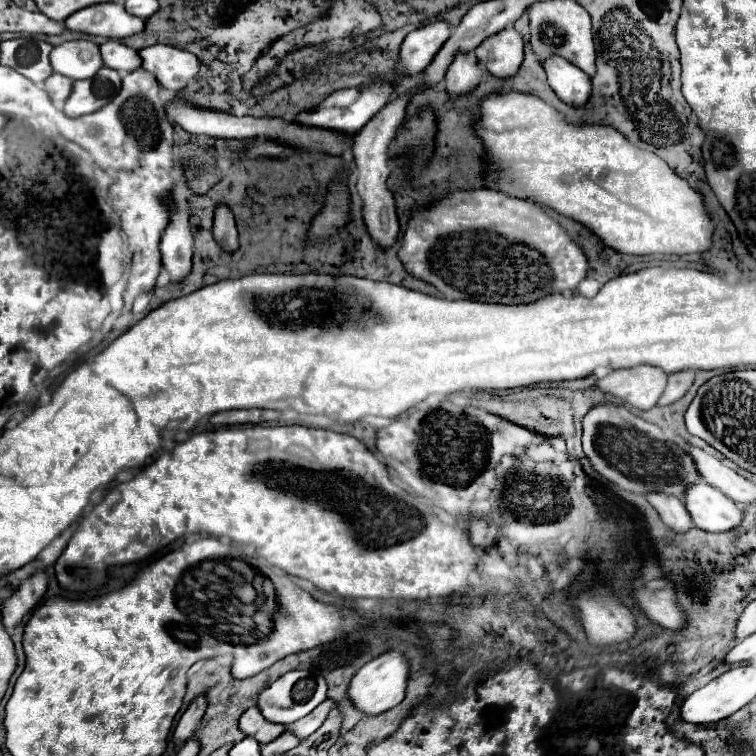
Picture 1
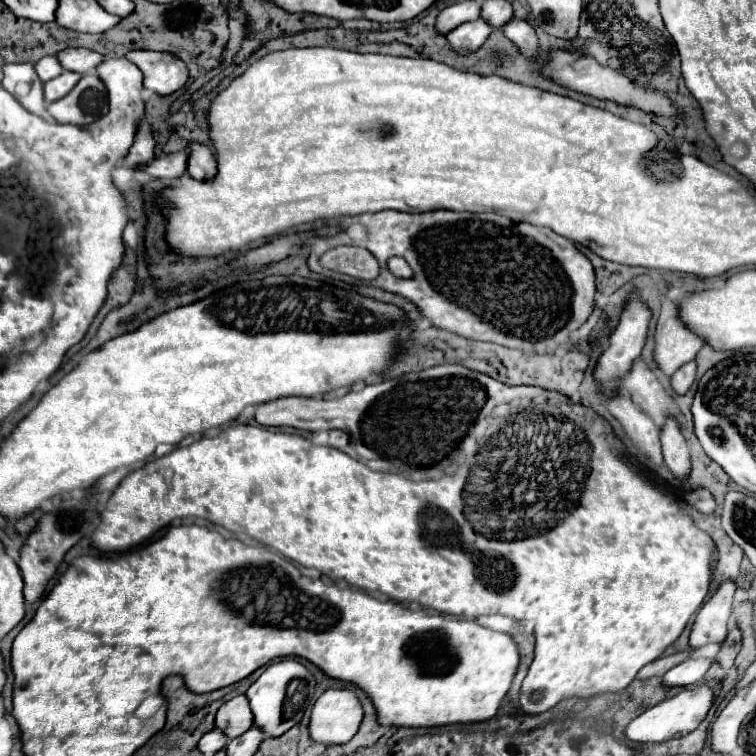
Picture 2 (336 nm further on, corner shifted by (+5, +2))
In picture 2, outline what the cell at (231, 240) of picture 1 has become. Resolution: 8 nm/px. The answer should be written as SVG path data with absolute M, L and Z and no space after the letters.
M192 145L188 157L188 175L196 181L210 181L216 177L216 159L204 145Z

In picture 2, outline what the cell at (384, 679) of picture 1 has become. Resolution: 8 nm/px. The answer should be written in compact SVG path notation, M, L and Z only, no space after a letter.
M328 689L314 703L310 735L314 741L332 745L350 741L364 719L362 703L350 689Z

